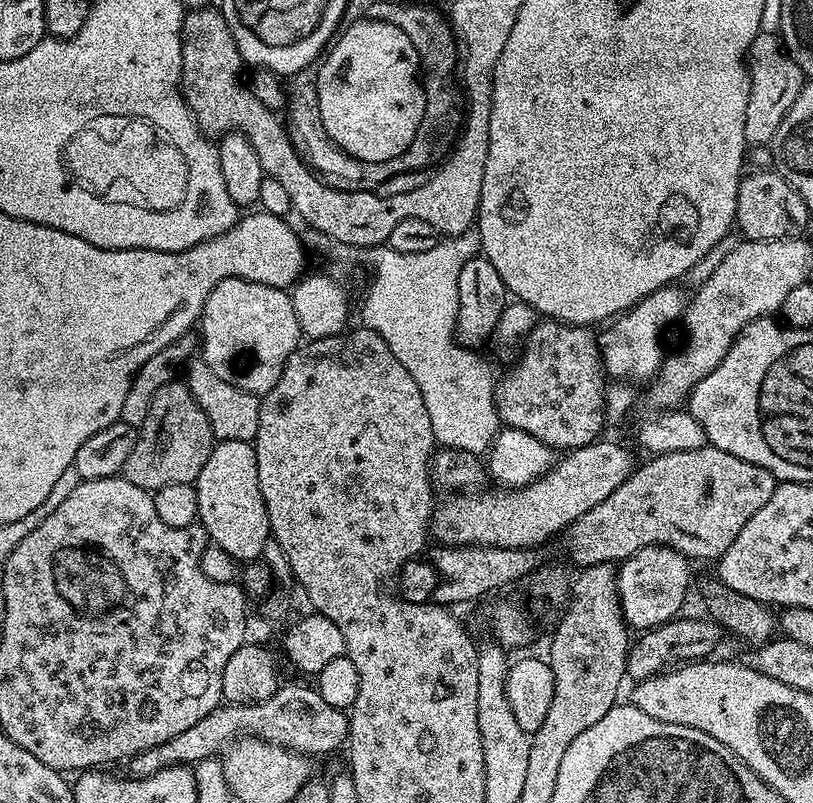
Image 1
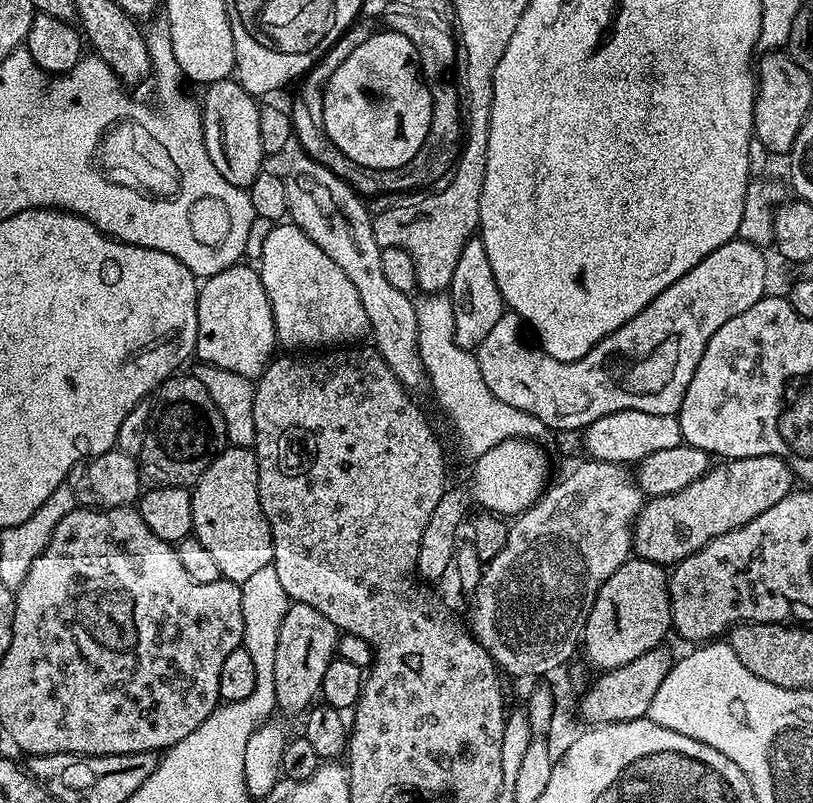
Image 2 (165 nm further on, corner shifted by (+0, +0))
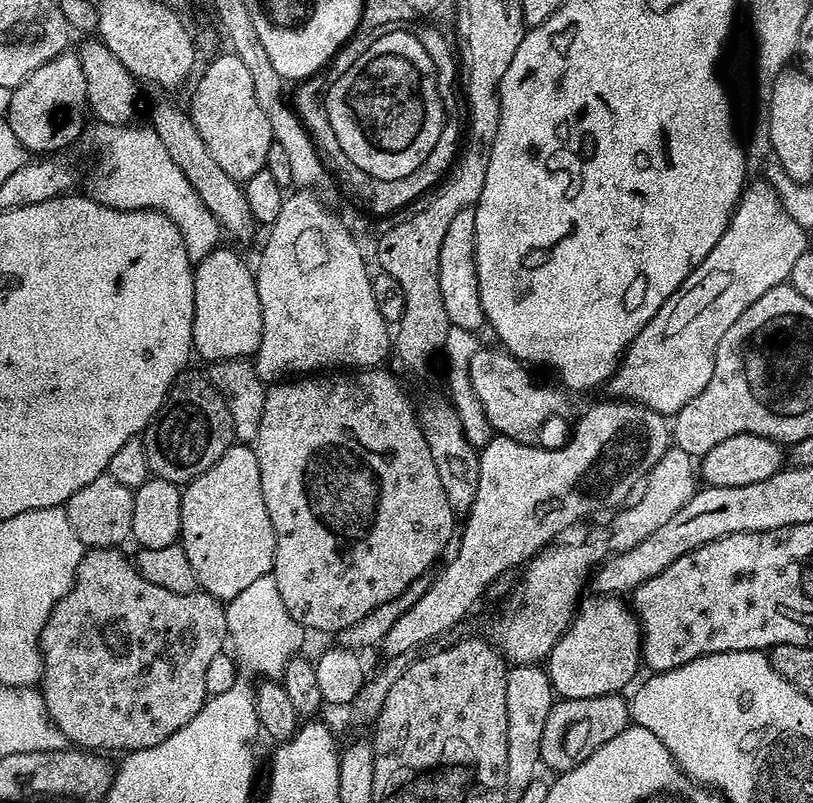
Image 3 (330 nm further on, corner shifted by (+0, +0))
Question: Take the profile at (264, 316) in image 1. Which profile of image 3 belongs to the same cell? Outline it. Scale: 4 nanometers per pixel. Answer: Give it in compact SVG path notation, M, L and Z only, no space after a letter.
M227 246L215 248L210 254L206 254L206 258L202 258L194 268L194 330L192 331L192 347L195 355L201 356L204 362L214 360L238 360L241 358L255 357L258 346L262 342L262 306L258 302L258 286L256 285L256 277L253 269L248 268L248 264L236 252L231 252Z

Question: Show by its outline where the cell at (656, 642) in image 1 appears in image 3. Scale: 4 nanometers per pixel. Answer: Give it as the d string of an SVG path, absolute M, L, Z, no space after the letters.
M613 694L598 698L557 699L546 718L546 730L542 730L542 750L540 763L545 769L553 768L553 773L569 772L578 766L598 746L606 746L610 738L618 738L622 730L630 727L630 704L623 695Z

